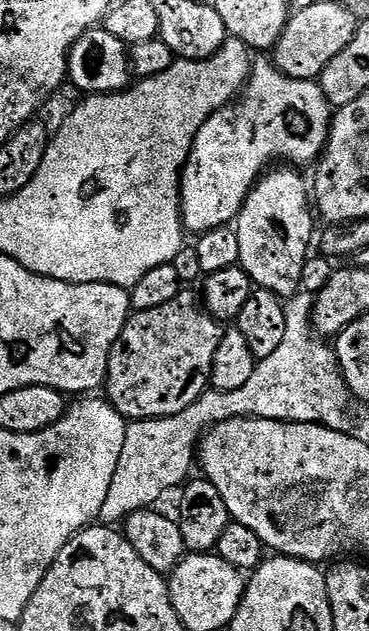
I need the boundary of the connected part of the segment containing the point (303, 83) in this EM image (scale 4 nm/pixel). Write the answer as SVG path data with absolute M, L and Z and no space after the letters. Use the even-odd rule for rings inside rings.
M259 56L254 59L251 73L238 95L234 104L222 106L220 110L213 116L209 116L209 120L205 120L205 124L197 132L195 137L195 145L191 154L187 158L187 164L183 167L183 177L181 179L181 209L183 211L183 225L188 231L195 230L196 235L205 234L209 230L216 230L219 226L227 226L234 223L239 217L239 209L243 207L243 202L247 199L251 192L251 187L255 185L257 179L272 165L270 164L274 158L288 158L288 163L299 164L295 162L311 162L322 155L327 145L327 135L331 132L331 119L333 117L332 103L328 102L325 92L320 88L318 81L310 78L290 78L280 72L274 64L274 61L267 56Z

